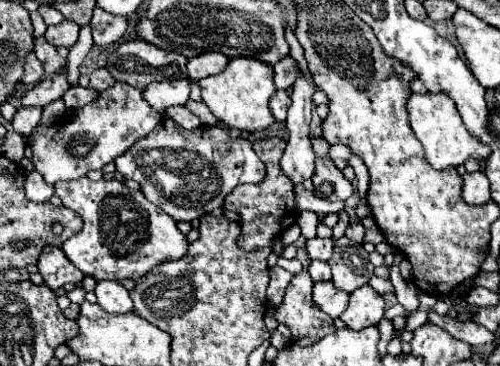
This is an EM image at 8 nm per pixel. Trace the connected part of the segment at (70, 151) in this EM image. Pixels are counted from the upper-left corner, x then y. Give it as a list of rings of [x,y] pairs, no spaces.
[[[116,82],[112,88],[102,90],[96,102],[76,108],[72,114],[54,122],[52,126],[36,126],[34,132],[26,136],[26,140],[34,154],[34,168],[48,184],[56,184],[62,180],[84,178],[90,170],[102,170],[132,144],[148,136],[148,132],[152,132],[160,120],[160,112],[150,108],[136,88]]]

